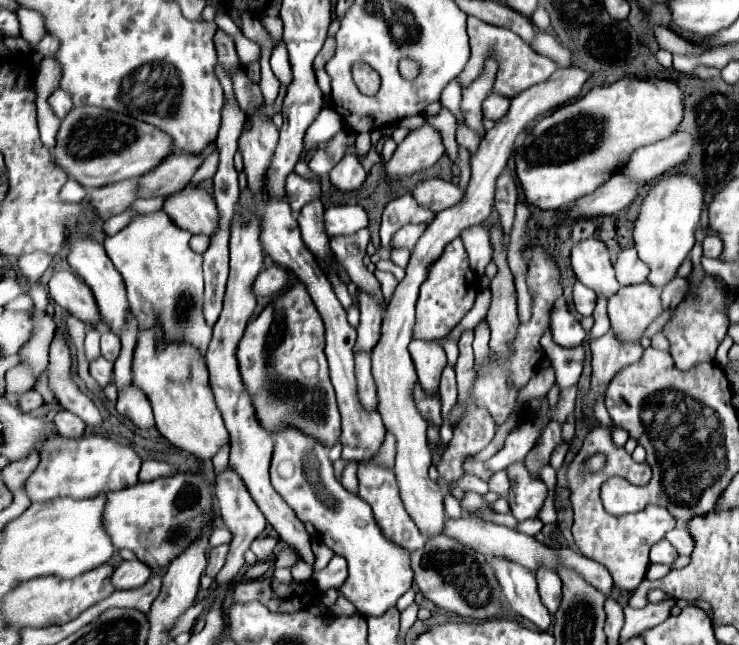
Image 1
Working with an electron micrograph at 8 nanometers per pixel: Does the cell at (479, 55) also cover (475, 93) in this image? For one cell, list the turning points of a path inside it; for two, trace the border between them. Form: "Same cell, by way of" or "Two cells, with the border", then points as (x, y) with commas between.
Two cells, with the border (463, 87), (470, 85), (477, 79), (482, 73), (485, 61), (492, 56), (493, 59), (498, 61), (498, 73), (495, 75), (492, 93)

